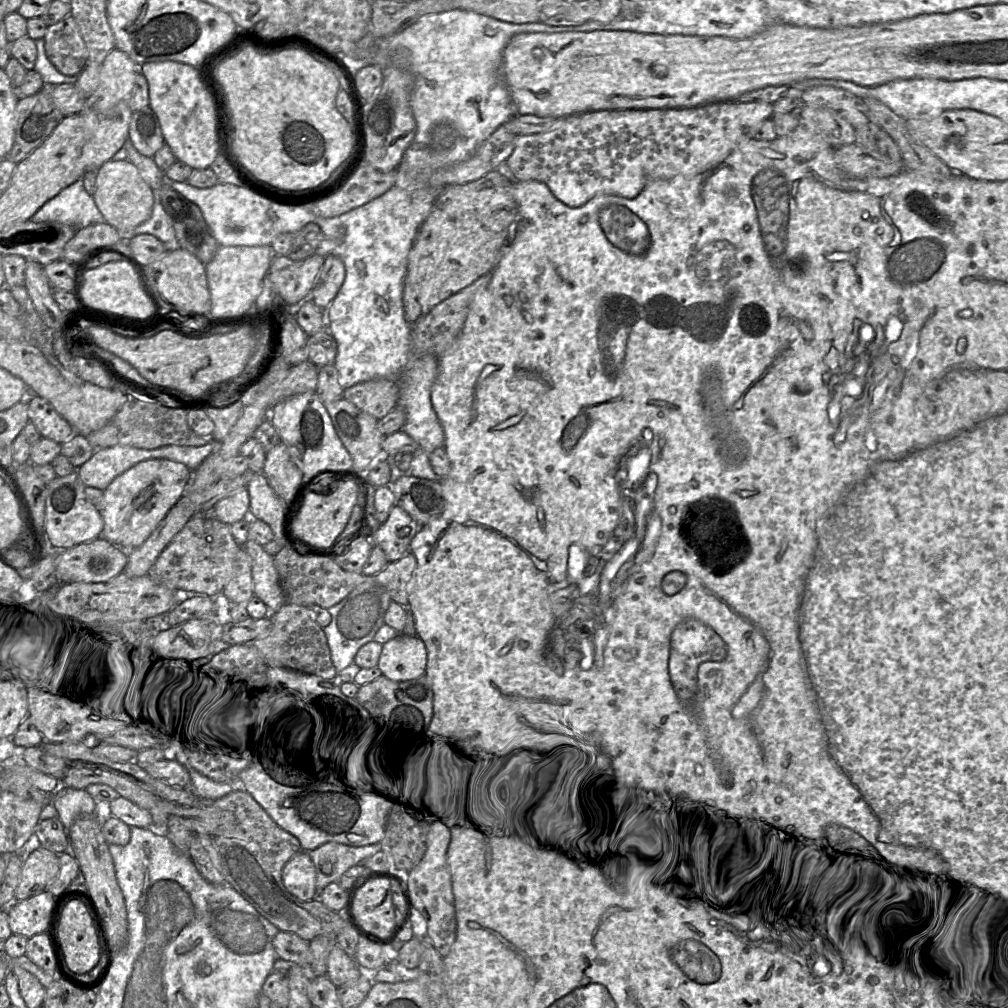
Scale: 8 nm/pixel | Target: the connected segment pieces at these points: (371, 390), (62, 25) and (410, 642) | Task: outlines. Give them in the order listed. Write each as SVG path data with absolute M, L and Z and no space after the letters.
M375 378L344 389L343 397L379 420L398 404L399 386L392 379Z
M71 14L47 27L45 54L64 75L78 76L87 63L87 48Z
M398 635L382 647L378 667L394 682L413 681L426 674L428 653L419 637Z

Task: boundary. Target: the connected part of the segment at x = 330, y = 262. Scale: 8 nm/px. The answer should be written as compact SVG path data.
M335 255L326 256L308 299L321 309L329 307L345 279L345 266Z

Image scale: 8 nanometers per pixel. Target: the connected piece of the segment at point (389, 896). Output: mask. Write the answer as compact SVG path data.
M374 879L360 888L353 913L363 928L379 936L391 937L397 928L398 908L391 879Z

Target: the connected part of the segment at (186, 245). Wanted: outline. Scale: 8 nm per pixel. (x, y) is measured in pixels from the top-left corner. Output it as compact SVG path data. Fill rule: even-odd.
M166 179L161 186L160 199L175 230L174 246L188 250L203 264L208 264L220 245L209 229L200 208L174 190Z

